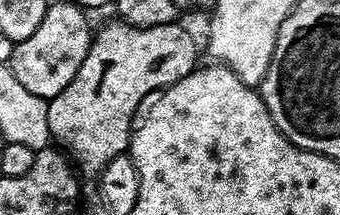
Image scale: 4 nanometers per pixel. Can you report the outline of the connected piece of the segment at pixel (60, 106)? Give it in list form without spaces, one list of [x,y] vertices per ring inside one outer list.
[[[113,23],[106,24],[99,32],[97,29],[93,33],[90,49],[84,62],[80,62],[80,70],[76,70],[76,78],[72,78],[72,82],[68,82],[68,86],[64,86],[64,90],[60,90],[60,94],[56,94],[48,102],[48,130],[53,143],[65,151],[83,177],[101,176],[104,166],[108,166],[112,158],[123,155],[129,149],[130,133],[135,127],[136,117],[148,98],[187,76],[199,63],[199,41],[197,44],[193,34],[188,29],[181,28],[181,23],[147,28]]]

